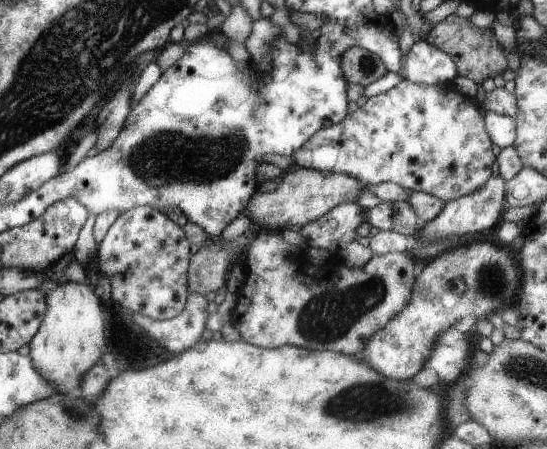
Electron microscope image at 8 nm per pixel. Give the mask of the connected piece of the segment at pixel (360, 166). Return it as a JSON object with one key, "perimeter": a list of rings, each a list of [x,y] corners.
{"perimeter":[[[402,80],[399,84],[393,88],[372,96],[370,98],[362,99],[359,108],[350,114],[347,114],[341,122],[336,123],[331,127],[324,127],[322,130],[317,131],[306,143],[299,149],[295,150],[291,155],[294,161],[294,166],[299,168],[311,168],[321,171],[341,172],[351,177],[363,180],[369,187],[373,187],[381,182],[393,182],[397,185],[402,185],[412,192],[427,192],[443,201],[448,201],[462,198],[464,195],[473,193],[475,190],[482,188],[489,181],[491,175],[493,175],[493,163],[495,163],[495,153],[493,153],[492,139],[489,139],[490,135],[487,135],[487,129],[485,129],[486,121],[483,121],[483,115],[479,113],[479,107],[477,107],[477,101],[474,98],[464,96],[456,89],[453,82],[434,84],[420,84],[413,83],[411,80]]]}

